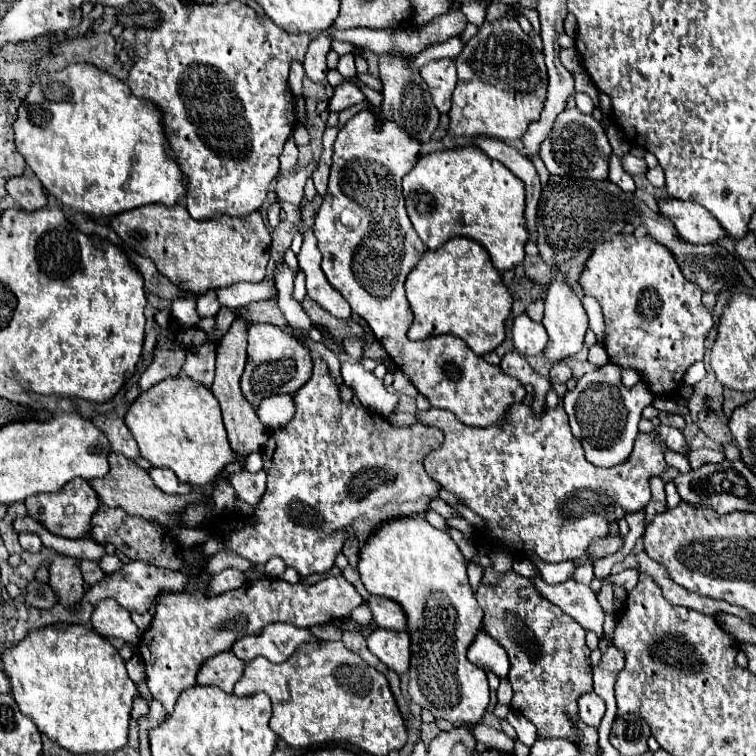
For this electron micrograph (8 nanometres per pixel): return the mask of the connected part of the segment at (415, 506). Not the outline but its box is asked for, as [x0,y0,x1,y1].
[212,356,442,578]

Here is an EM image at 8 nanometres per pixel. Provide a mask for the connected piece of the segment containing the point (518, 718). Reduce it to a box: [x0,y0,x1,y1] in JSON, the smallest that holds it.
[506,710,538,746]

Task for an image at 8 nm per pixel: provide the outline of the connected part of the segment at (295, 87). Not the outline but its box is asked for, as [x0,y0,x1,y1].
[288,62,304,96]

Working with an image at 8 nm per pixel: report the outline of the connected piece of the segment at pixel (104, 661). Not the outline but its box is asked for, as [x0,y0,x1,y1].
[2,622,138,754]

